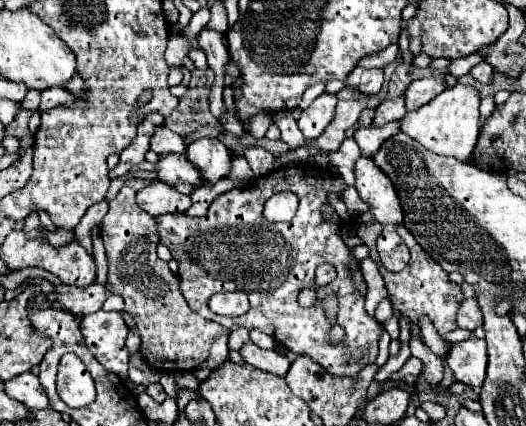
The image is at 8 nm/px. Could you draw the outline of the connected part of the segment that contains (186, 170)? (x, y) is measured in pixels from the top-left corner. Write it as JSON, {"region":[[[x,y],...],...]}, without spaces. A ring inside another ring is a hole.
{"region":[[[166,153],[166,157],[158,157],[156,173],[158,179],[168,185],[176,185],[176,183],[190,183],[196,187],[202,185],[202,177],[198,169],[186,159],[184,153]]]}

